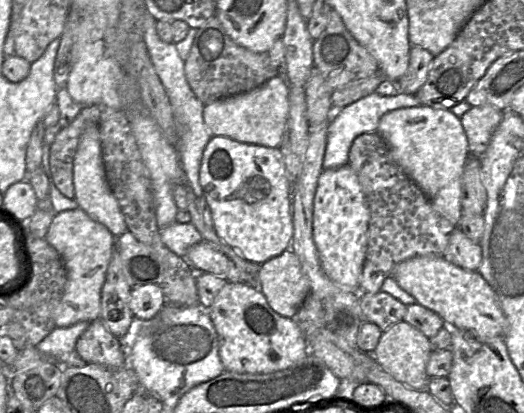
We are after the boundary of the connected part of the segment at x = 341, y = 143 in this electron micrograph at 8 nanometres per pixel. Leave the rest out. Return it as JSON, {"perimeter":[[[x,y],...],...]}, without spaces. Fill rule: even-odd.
{"perimeter":[[[374,92],[341,110],[333,111],[333,115],[328,121],[323,170],[336,169],[349,164],[349,151],[354,139],[363,133],[377,132],[379,121],[384,114],[399,108],[419,105],[421,104],[416,95],[400,93],[396,96],[381,96]]]}

